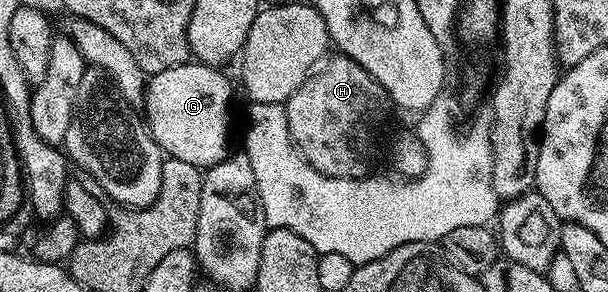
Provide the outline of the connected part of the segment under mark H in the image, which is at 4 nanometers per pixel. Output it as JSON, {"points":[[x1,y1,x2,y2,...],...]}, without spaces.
{"points":[[329,57,319,69,309,74,306,81,283,103,286,124,292,143,318,172,328,178,362,178,369,173,368,157,372,154,372,133,375,132,376,125,383,120,388,106,390,107,390,99,382,84,378,84,378,80,374,80,374,76,366,72,366,68,349,58,335,57]]}

